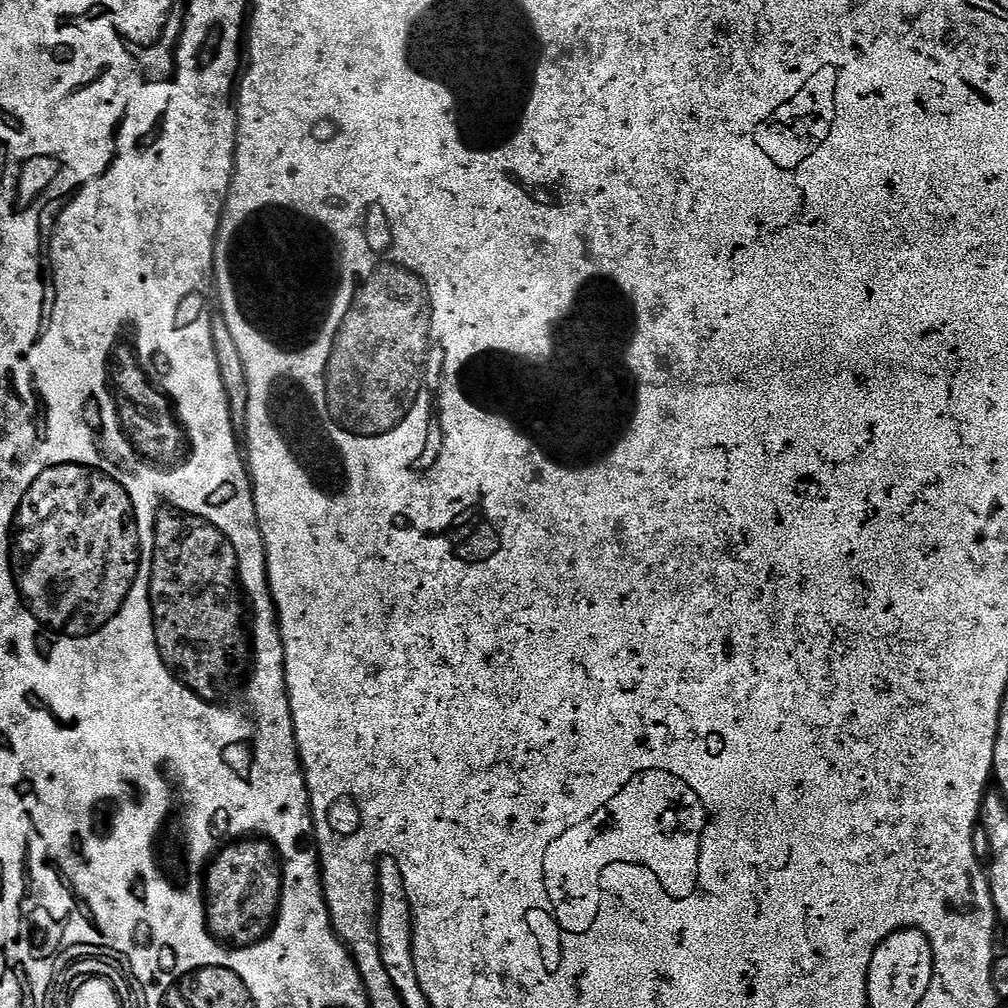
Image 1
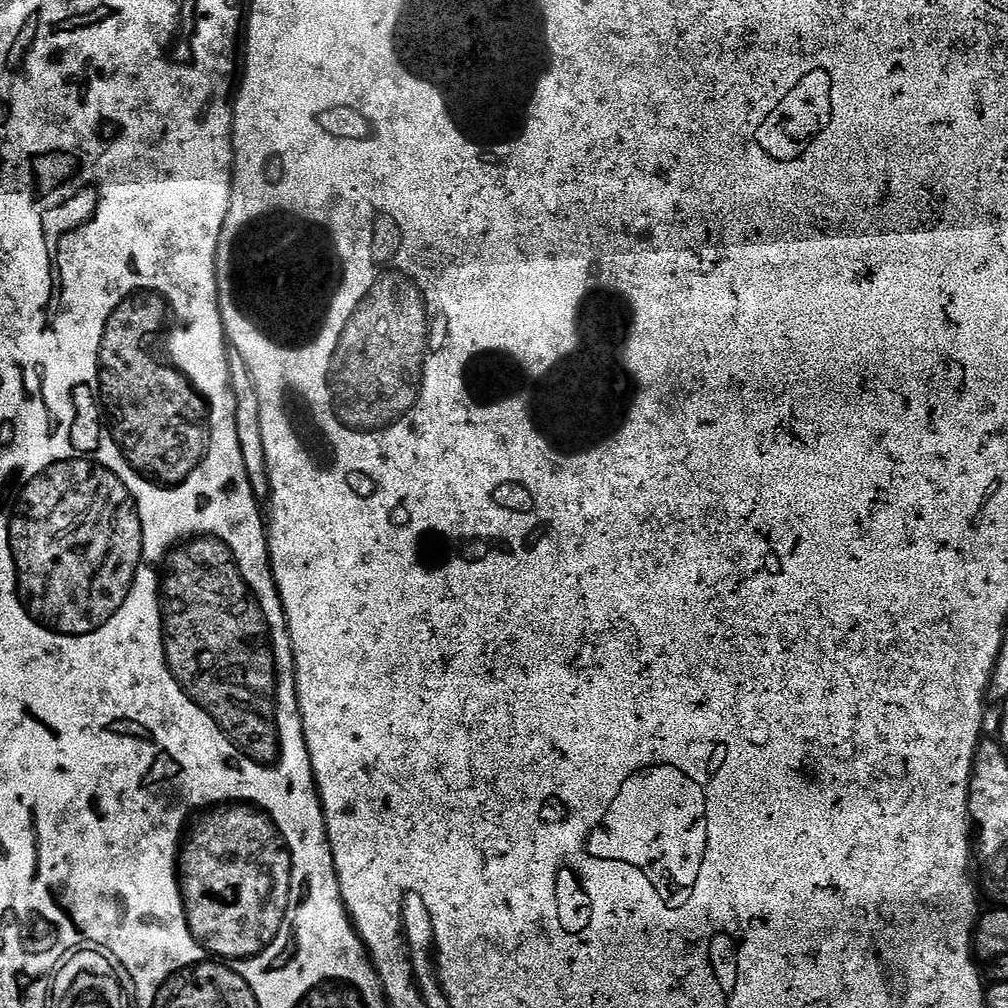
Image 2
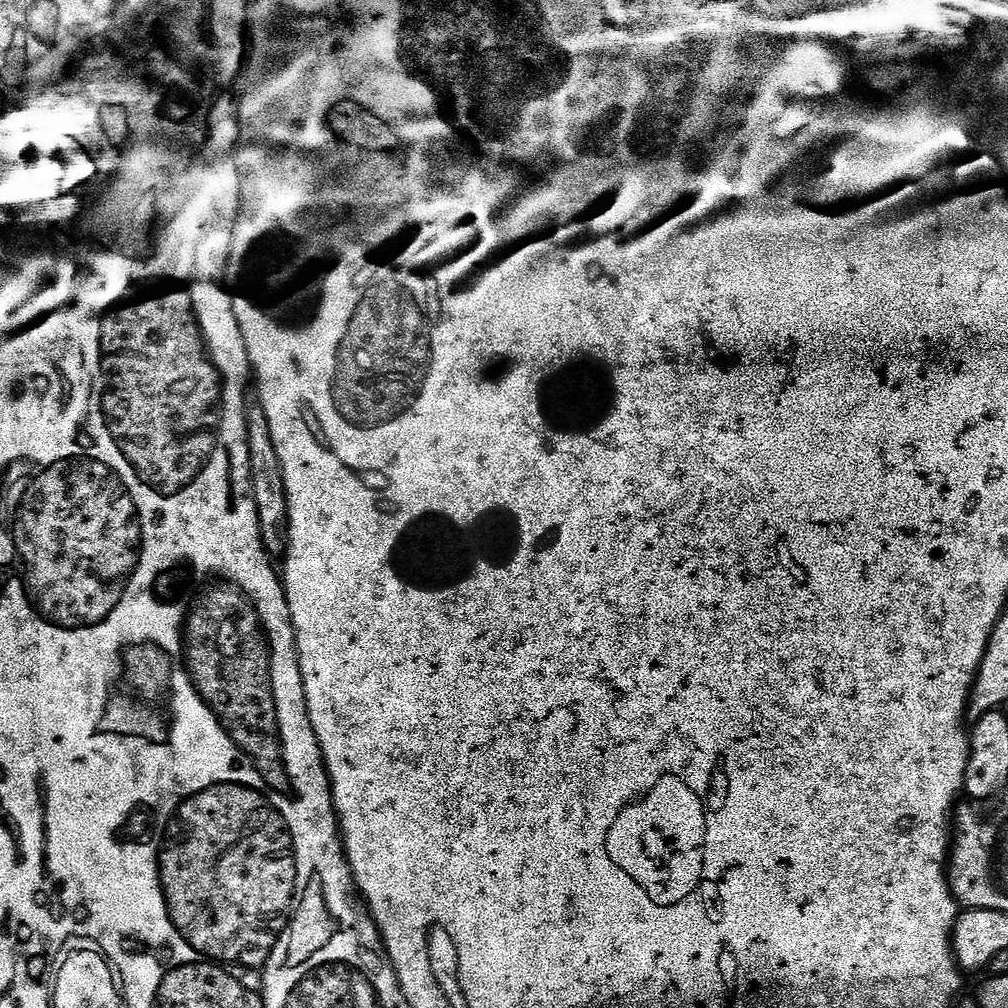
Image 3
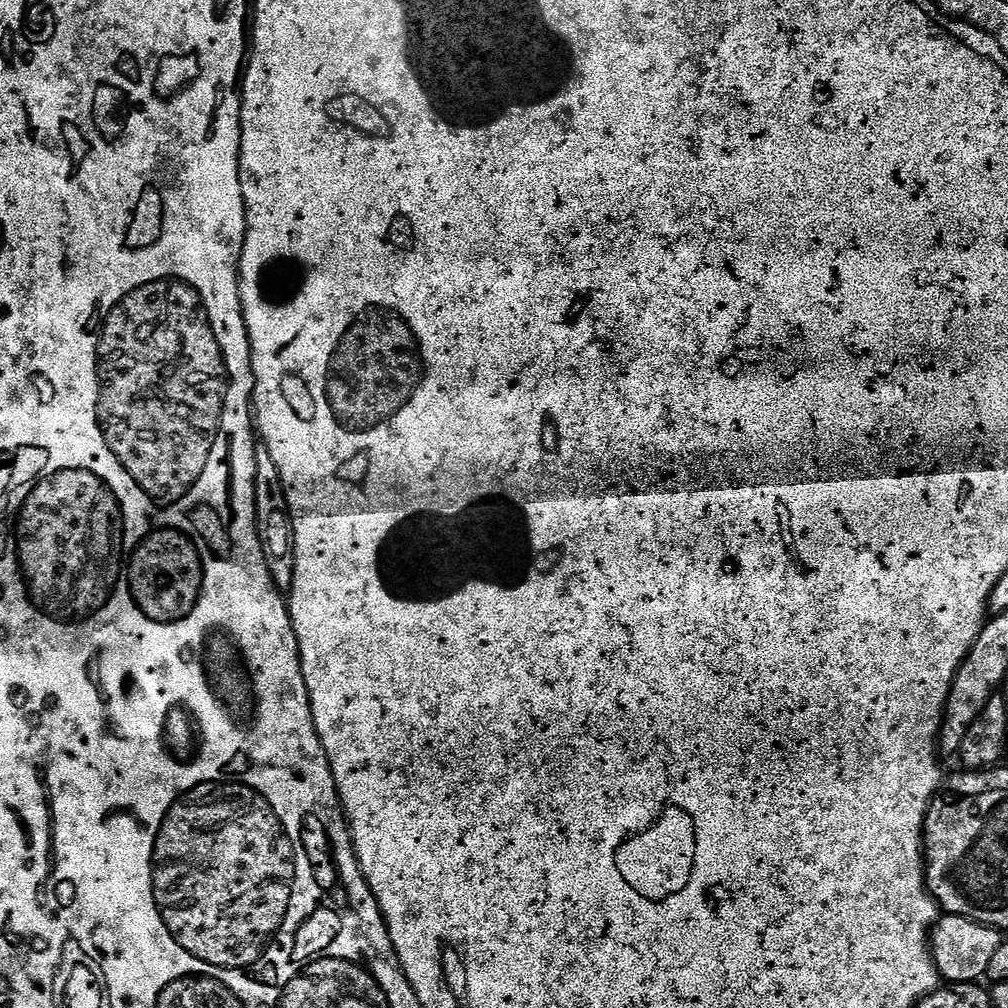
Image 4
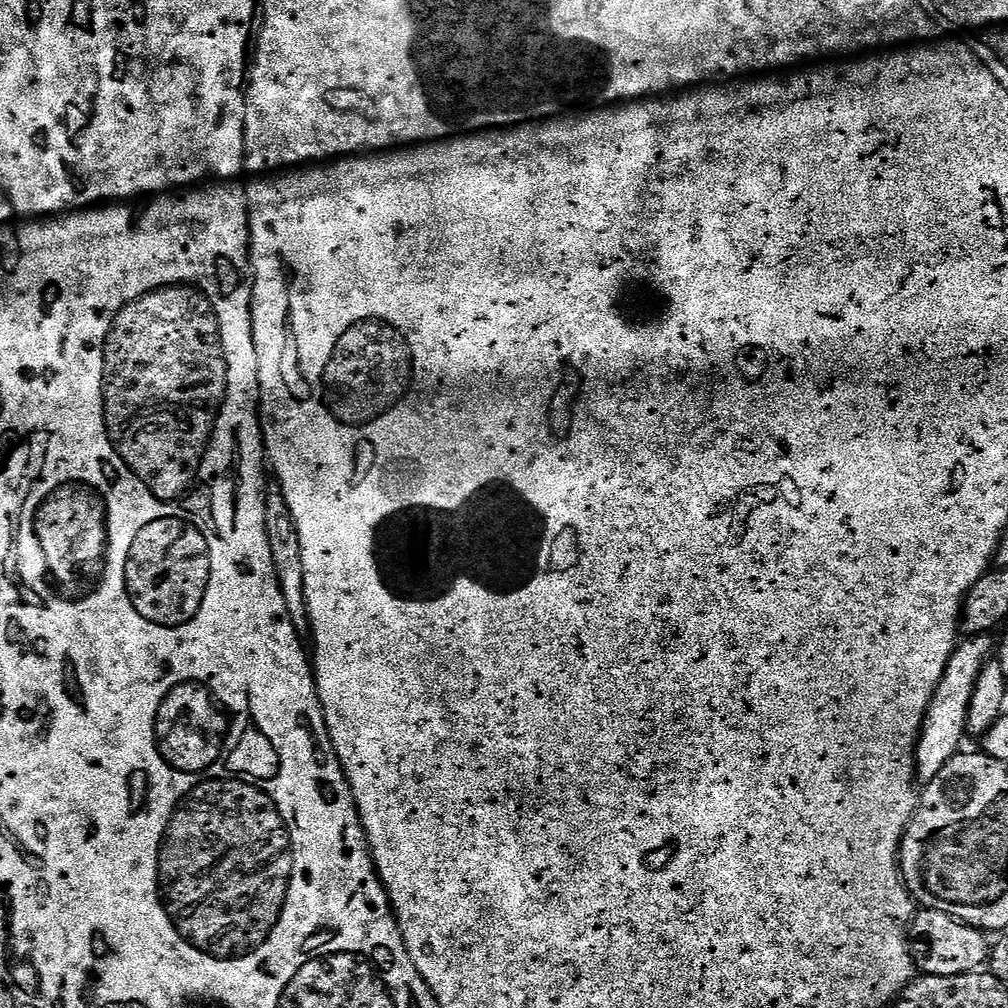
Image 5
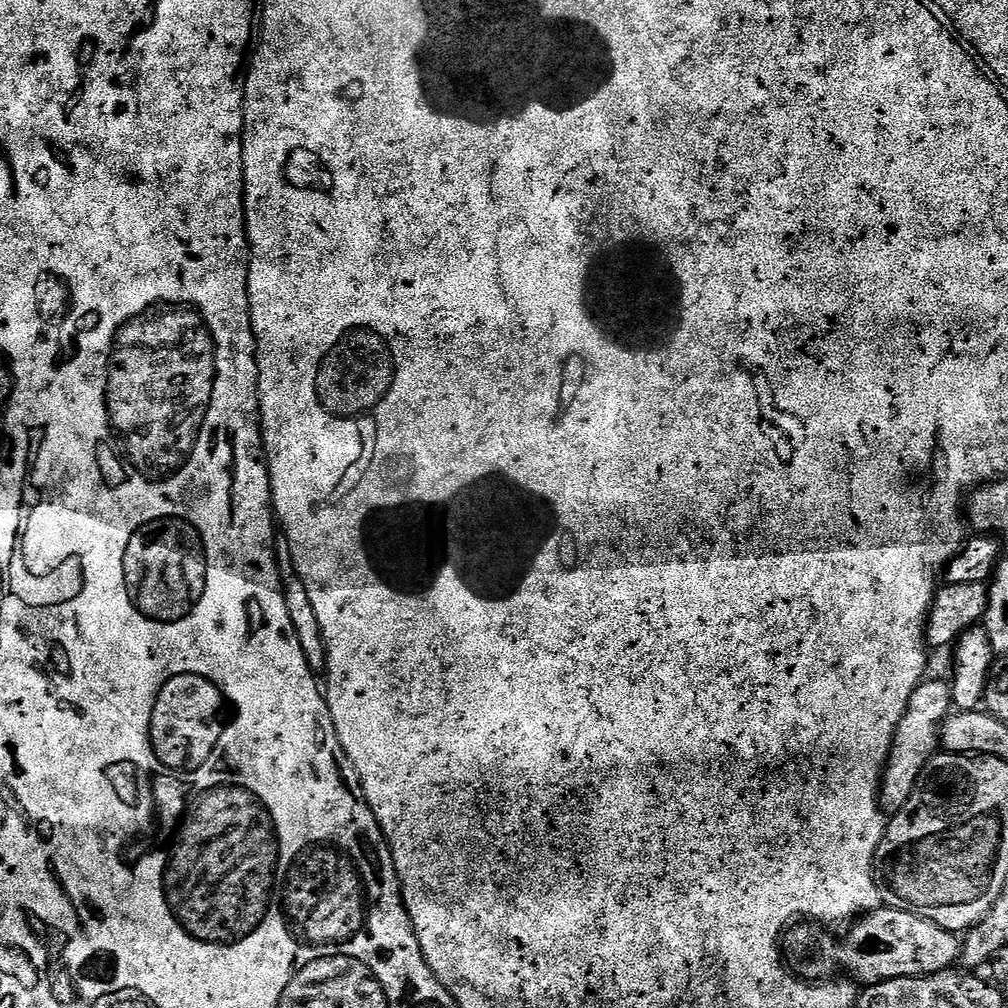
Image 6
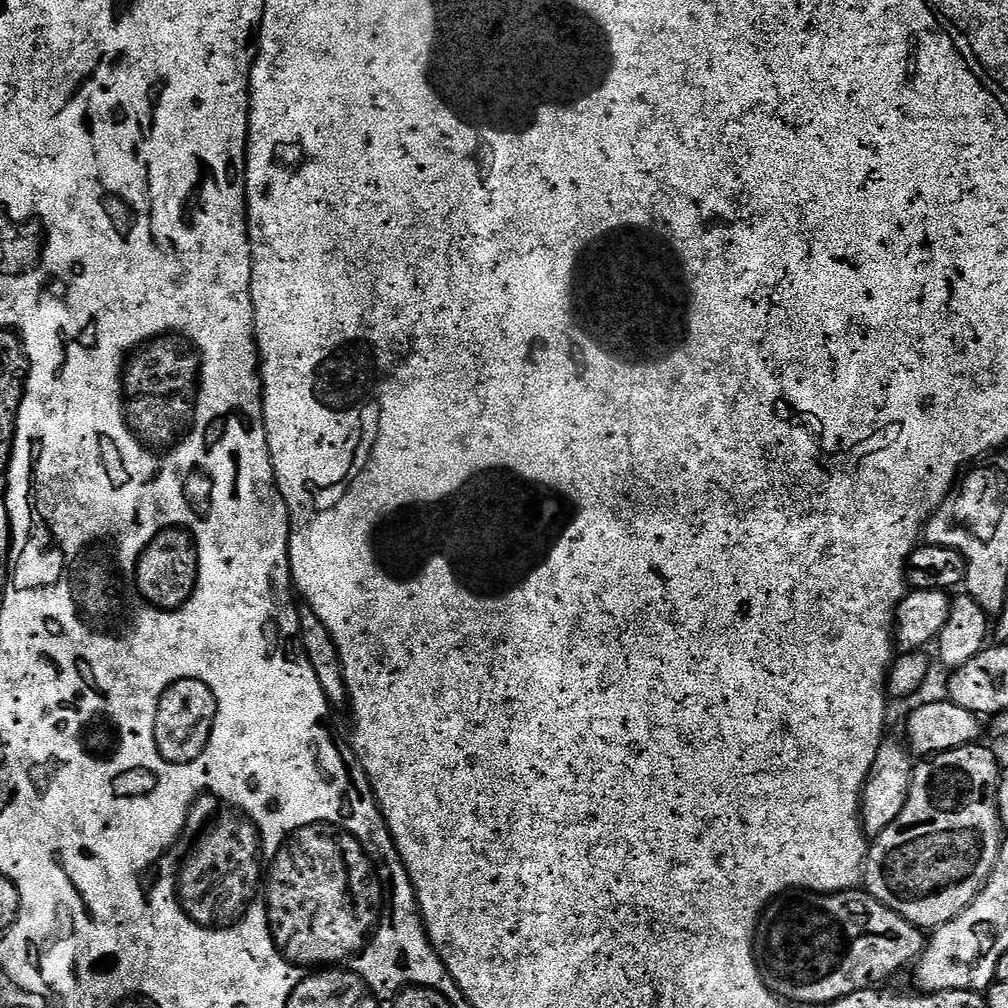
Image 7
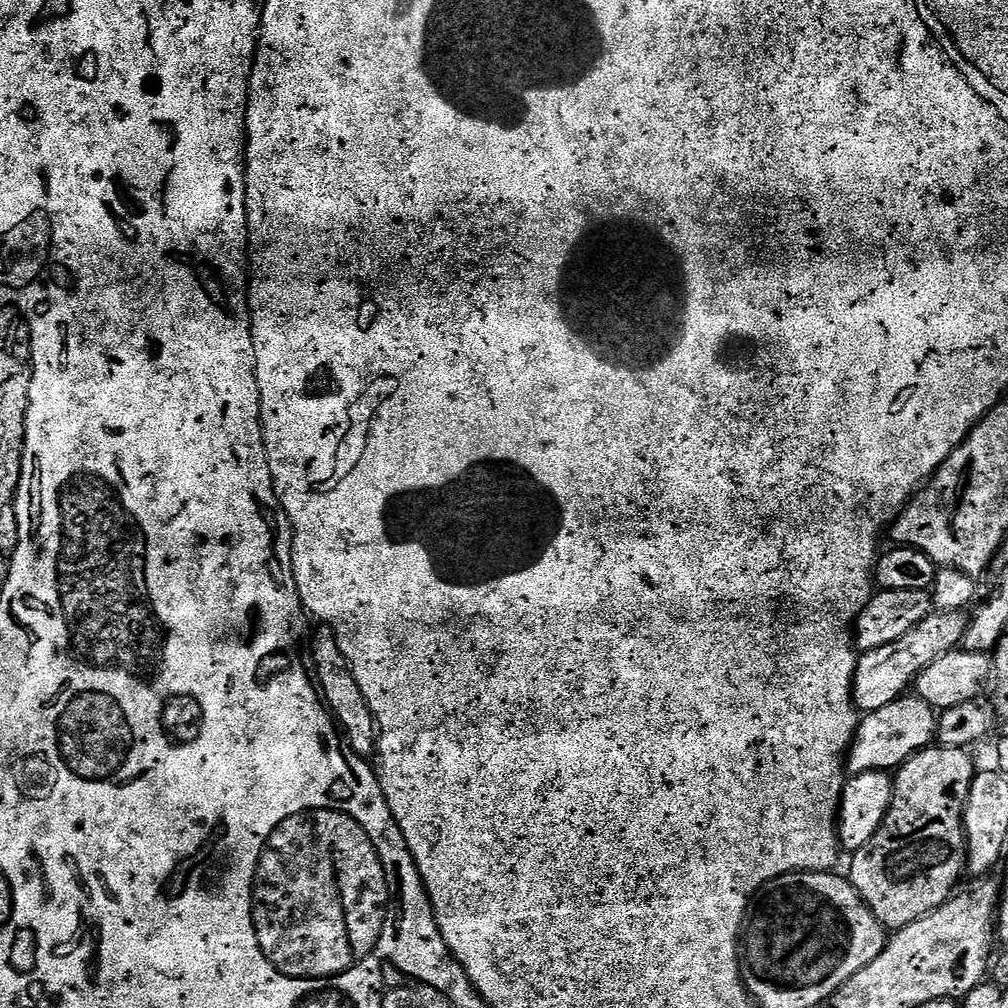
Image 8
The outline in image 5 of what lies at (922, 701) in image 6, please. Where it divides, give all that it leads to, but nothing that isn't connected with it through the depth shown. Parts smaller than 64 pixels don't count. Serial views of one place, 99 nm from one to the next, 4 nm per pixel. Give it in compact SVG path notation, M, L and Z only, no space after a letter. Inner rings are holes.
M991 635L970 636L961 639L948 660L944 673L930 695L927 708L920 721L919 735L916 738L914 753L914 772L921 781L927 782L950 762L950 758L961 751L960 739L965 739L964 719L968 713L968 702L972 697L972 687L981 668L989 663L994 652L994 640Z

